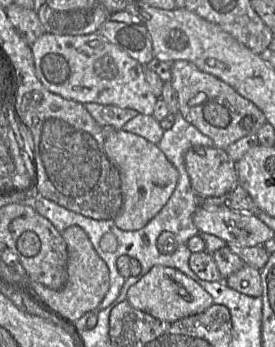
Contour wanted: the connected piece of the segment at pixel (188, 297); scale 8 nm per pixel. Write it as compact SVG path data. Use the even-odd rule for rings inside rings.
M153 266L127 292L127 301L137 310L161 321L175 322L207 310L214 304L212 296L197 282L173 267Z

